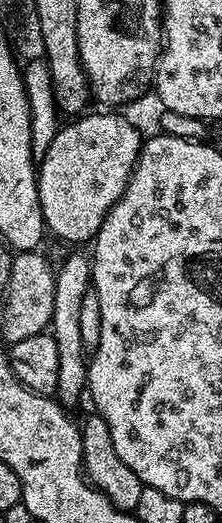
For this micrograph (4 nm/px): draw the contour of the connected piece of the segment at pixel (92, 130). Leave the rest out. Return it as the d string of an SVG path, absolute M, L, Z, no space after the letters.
M86 114L78 121L60 126L59 132L53 137L45 157L38 164L37 178L39 181L39 210L42 222L59 239L67 243L87 243L94 240L95 234L106 221L112 205L123 196L127 188L127 180L139 160L141 138L139 131L127 119L119 115Z

